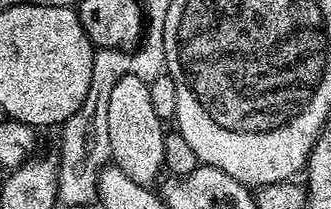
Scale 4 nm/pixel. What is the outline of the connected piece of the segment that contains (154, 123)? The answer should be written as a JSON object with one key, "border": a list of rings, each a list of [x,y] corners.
{"border":[[[133,76],[118,78],[114,90],[110,90],[106,126],[110,126],[111,163],[120,168],[126,178],[134,178],[134,182],[139,184],[155,185],[161,179],[160,172],[165,171],[162,142],[166,128],[158,115],[154,114],[149,84]]]}

